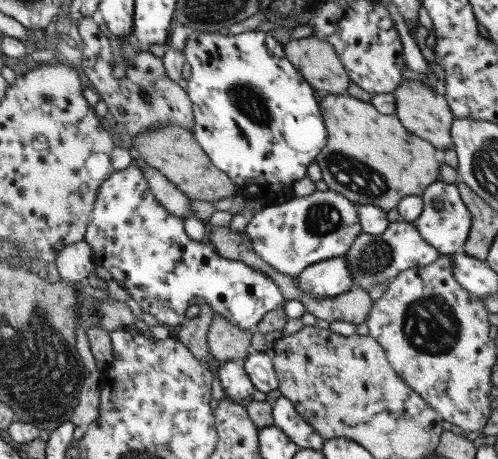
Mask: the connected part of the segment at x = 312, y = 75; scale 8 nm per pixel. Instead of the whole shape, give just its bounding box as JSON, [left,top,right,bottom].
[285,35,351,94]

